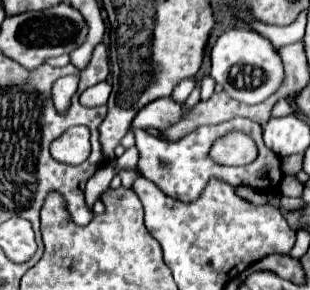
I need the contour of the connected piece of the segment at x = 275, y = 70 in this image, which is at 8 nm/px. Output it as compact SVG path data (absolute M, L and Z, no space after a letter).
M232 28L224 32L212 48L210 76L224 88L224 92L242 104L260 104L272 96L284 80L284 66L278 50L270 40L248 28Z

